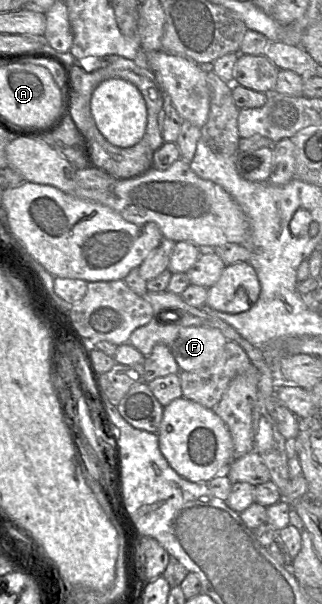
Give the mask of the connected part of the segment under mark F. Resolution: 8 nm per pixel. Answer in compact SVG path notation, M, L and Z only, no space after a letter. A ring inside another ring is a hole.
M153 317L146 325L135 329L128 343L139 350L144 356L150 355L156 344L165 344L171 351L180 371L194 371L211 366L228 342L224 334L216 329L202 326L180 326L159 323Z

